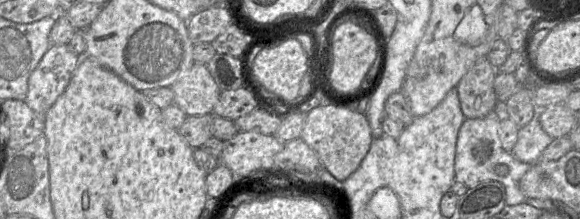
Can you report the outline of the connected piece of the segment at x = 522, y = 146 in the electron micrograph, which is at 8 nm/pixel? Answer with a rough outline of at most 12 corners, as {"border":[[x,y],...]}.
{"border":[[540,111],[519,128],[511,154],[537,162],[553,138],[542,129]]}

